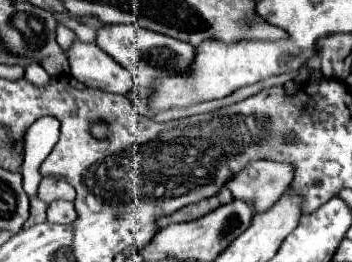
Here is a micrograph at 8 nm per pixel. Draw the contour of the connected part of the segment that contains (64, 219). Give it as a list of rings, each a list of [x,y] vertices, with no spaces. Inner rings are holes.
[[[56,200],[48,208],[48,222],[50,224],[72,224],[76,218],[78,218],[78,214],[76,214],[72,202]]]

